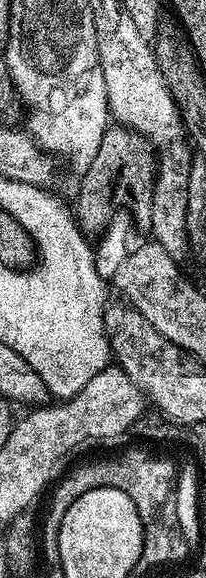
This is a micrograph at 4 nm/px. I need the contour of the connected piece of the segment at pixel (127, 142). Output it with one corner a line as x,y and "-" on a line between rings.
110,125
99,144
99,152
95,152
95,160
91,160
89,167
80,175
81,187
77,190
75,205
78,225
86,235
100,235
119,208
124,208
136,225
138,222
143,228
148,227
153,207
154,177
155,150
150,139
123,125

